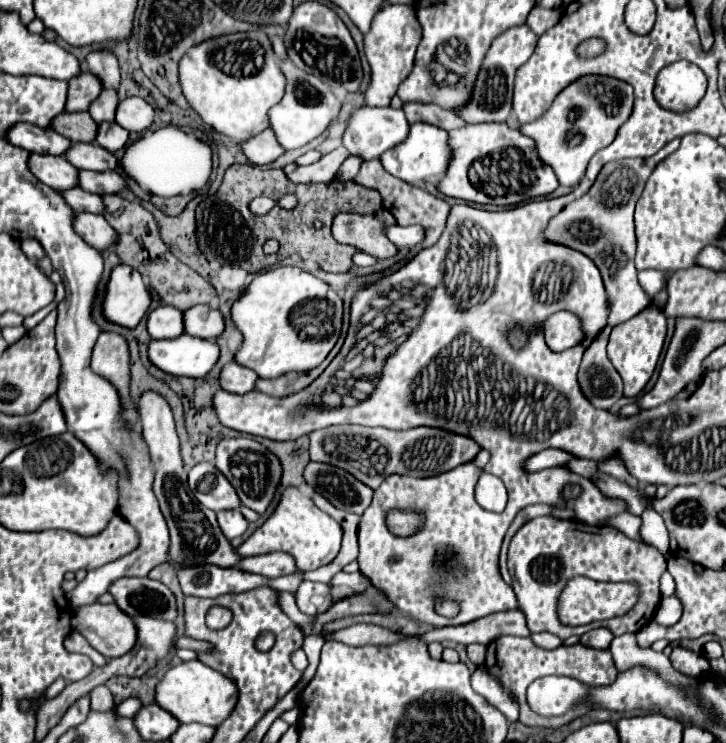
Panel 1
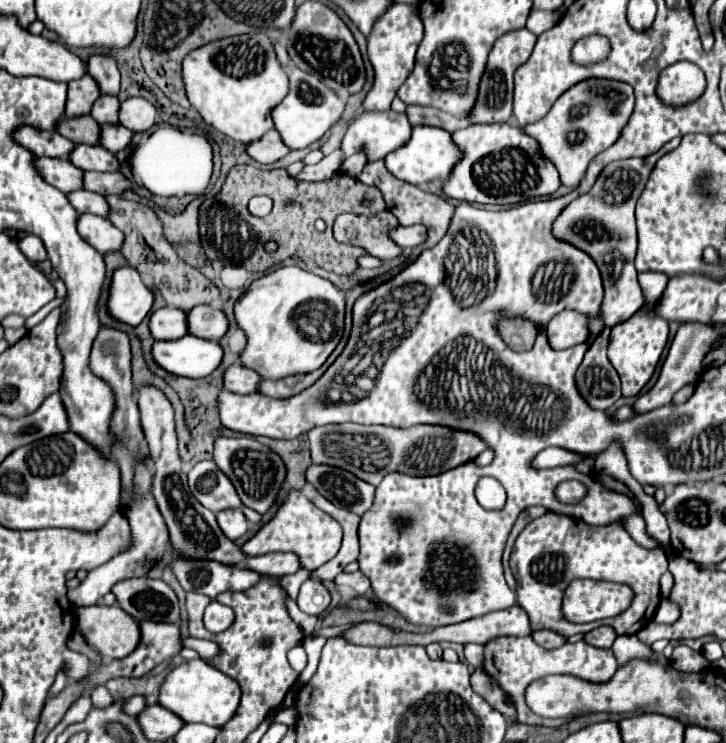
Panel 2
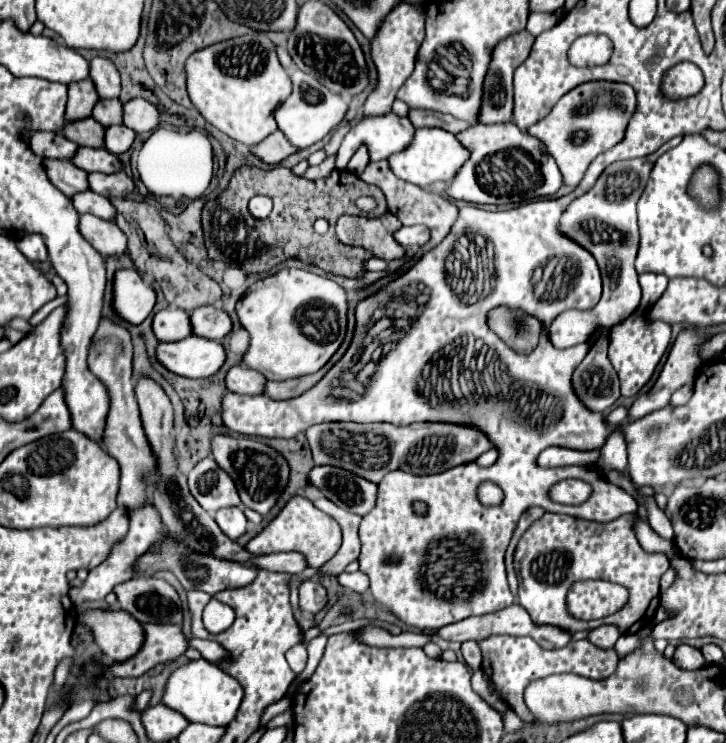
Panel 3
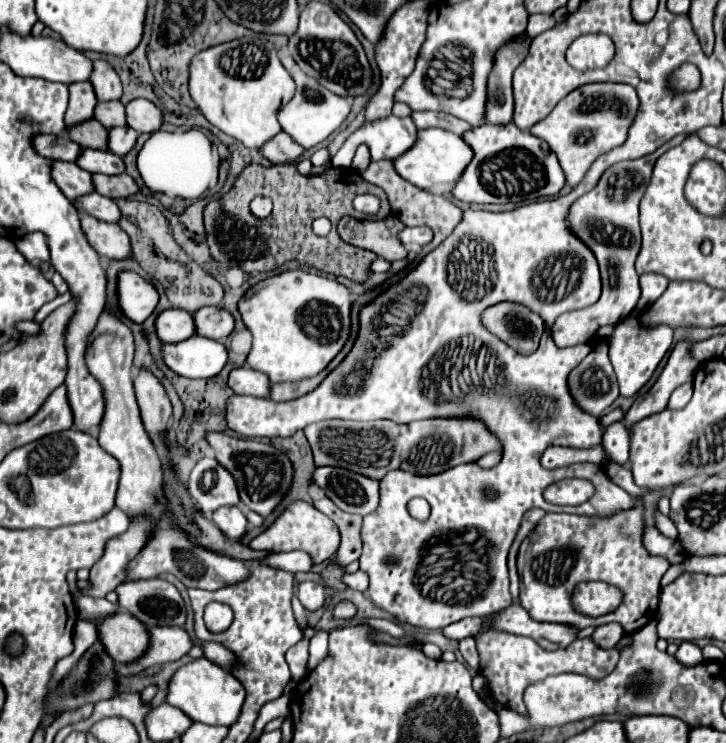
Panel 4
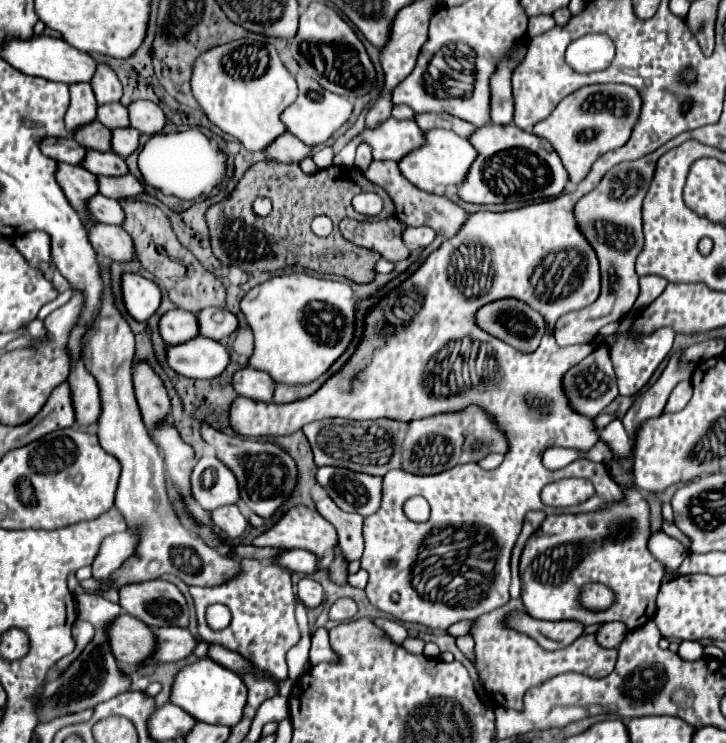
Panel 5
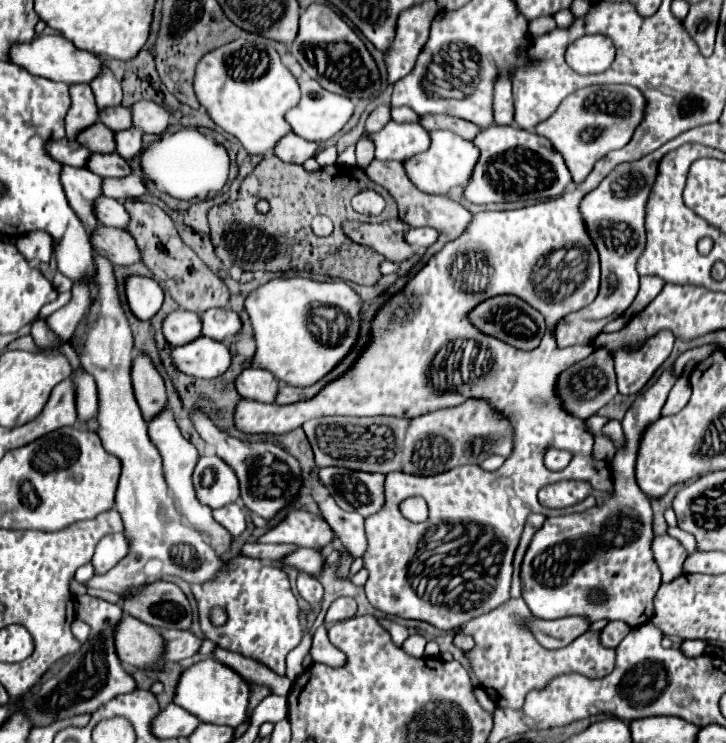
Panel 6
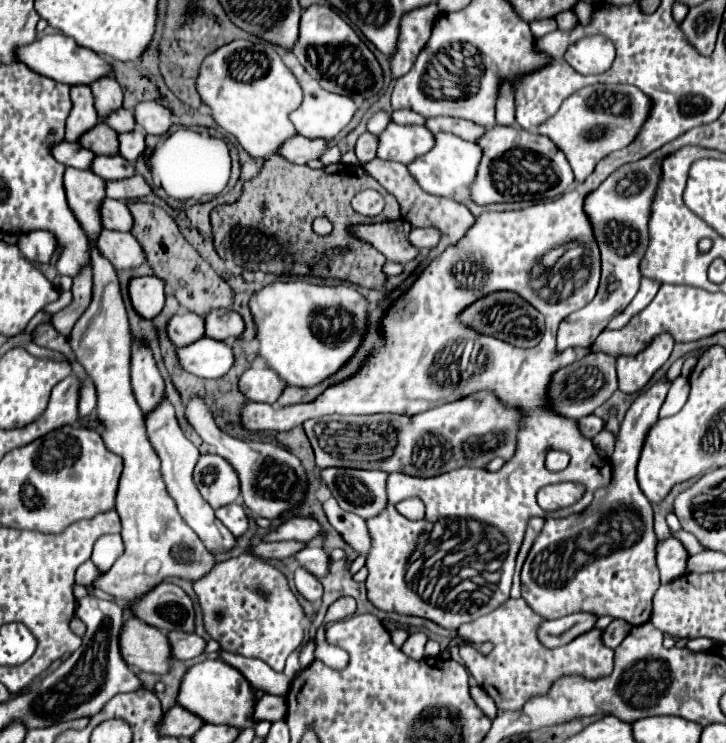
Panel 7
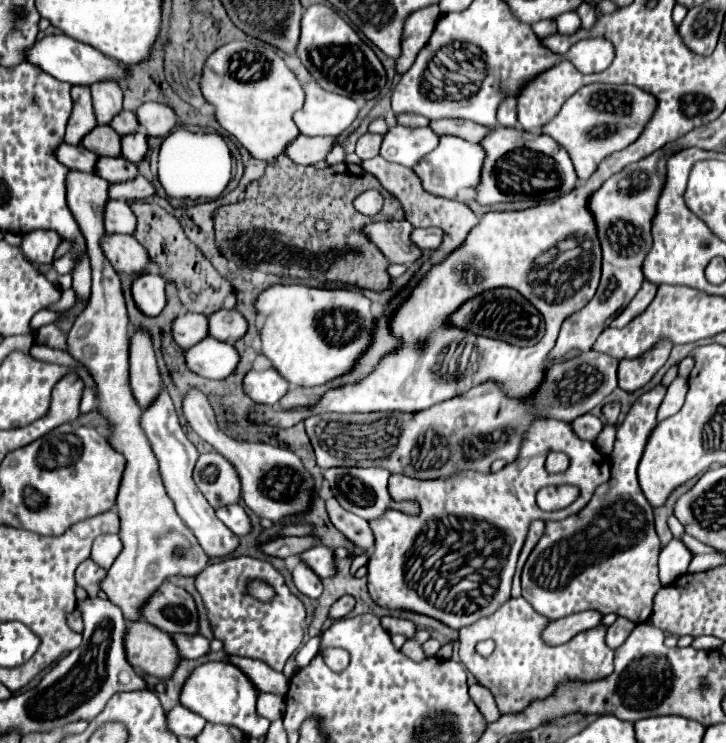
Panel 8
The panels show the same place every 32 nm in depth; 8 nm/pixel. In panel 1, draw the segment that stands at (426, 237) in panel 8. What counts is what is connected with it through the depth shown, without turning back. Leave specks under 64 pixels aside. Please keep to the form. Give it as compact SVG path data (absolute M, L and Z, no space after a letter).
M390 226L386 228L386 236L398 246L398 248L406 248L406 246L416 246L424 240L424 228L420 226Z

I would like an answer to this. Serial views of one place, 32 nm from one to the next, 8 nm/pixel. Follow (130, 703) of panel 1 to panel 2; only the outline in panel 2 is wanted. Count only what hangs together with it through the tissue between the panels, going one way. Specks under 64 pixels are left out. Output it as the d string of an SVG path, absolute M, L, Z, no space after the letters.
M134 696L134 698L128 698L128 700L126 700L124 712L126 712L126 714L140 714L144 706L146 706L144 696Z

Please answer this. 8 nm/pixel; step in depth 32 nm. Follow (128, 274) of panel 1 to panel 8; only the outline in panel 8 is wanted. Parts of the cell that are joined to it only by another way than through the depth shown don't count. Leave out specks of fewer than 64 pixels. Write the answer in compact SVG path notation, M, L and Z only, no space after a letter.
M142 274L132 284L132 296L146 316L158 316L166 306L166 280L160 274Z

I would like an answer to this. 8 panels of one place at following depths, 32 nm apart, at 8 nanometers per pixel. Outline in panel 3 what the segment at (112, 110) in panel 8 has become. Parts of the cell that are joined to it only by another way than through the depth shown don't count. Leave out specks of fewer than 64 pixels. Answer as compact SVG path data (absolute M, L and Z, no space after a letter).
M94 58L90 62L90 80L96 86L96 92L98 92L100 100L120 96L120 74L110 60Z

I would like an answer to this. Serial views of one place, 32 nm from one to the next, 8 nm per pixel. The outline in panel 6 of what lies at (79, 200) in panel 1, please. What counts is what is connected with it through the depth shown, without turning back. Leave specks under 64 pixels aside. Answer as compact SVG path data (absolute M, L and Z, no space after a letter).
M100 196L100 200L96 200L96 216L100 224L110 228L120 228L120 230L126 230L130 220L124 204L106 196Z

